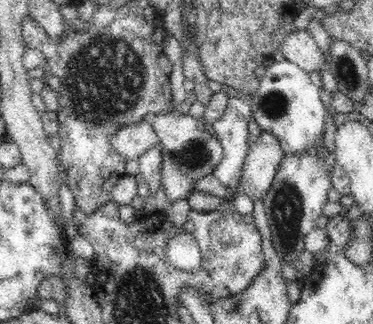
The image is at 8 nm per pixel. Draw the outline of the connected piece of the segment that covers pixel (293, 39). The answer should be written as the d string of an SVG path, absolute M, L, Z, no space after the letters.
M294 30L282 40L279 47L286 61L294 63L309 74L319 69L322 52L307 30Z

